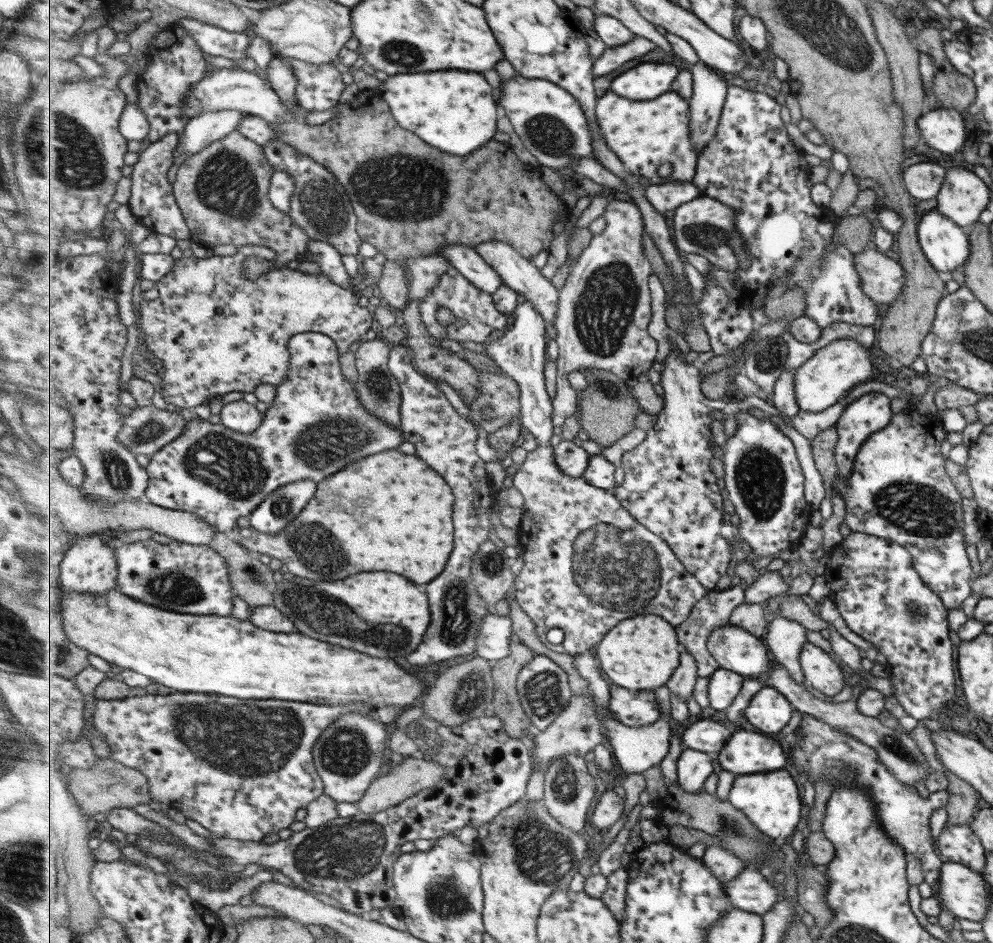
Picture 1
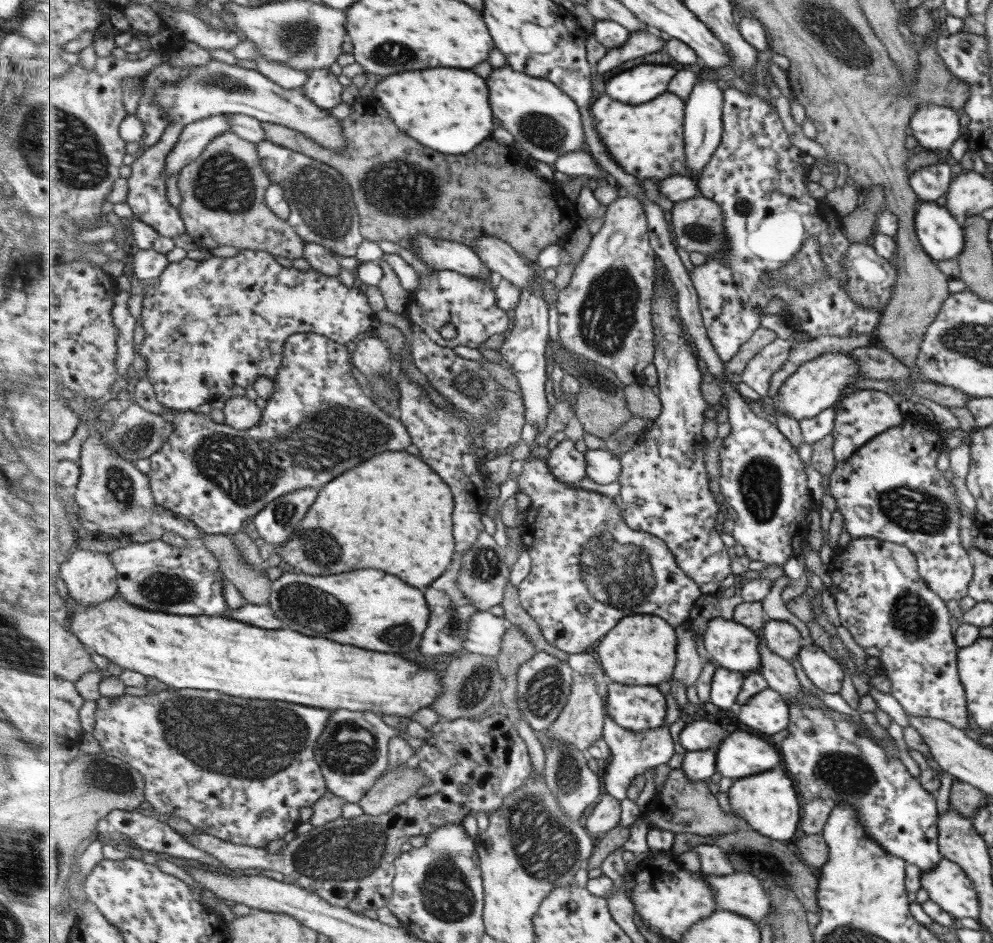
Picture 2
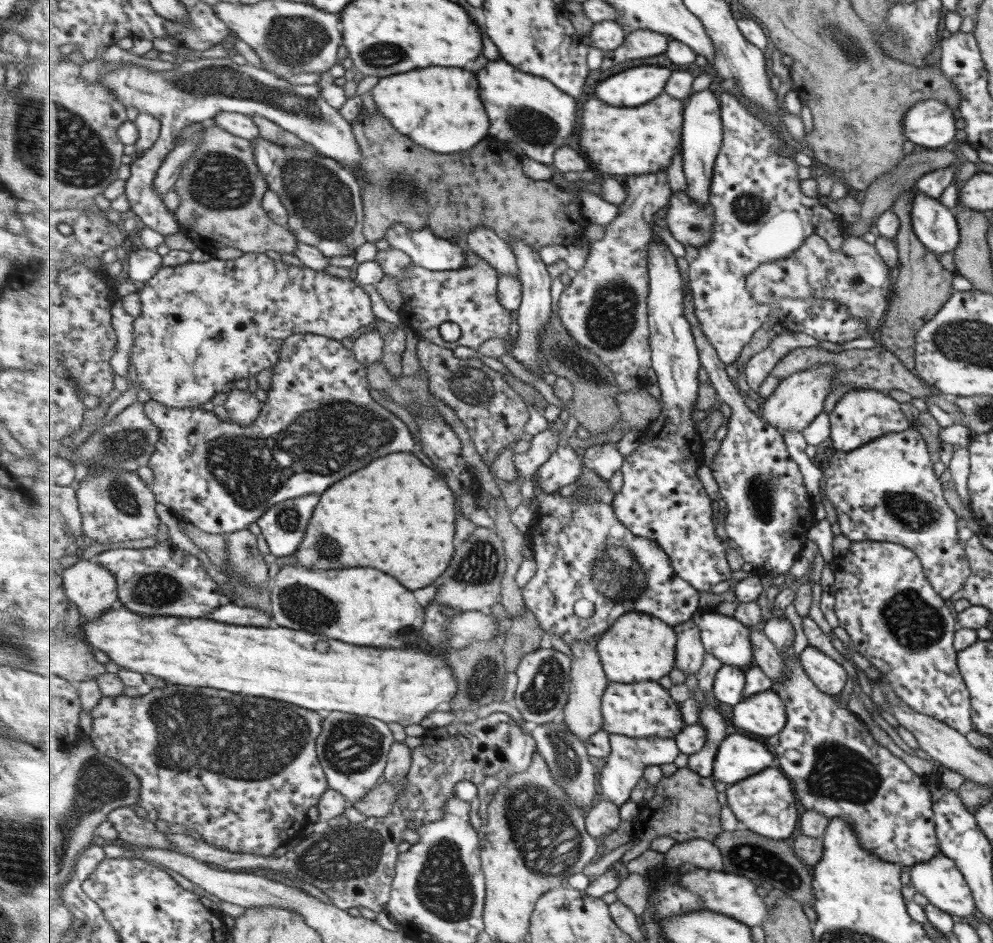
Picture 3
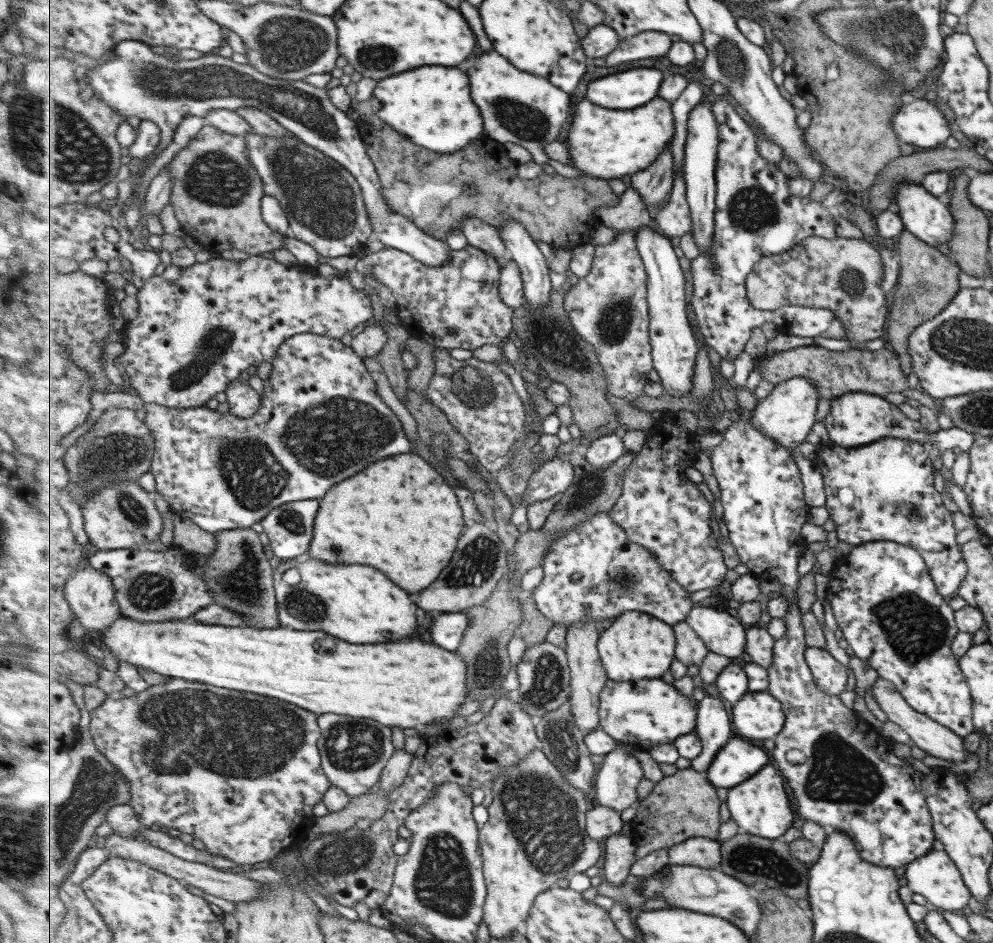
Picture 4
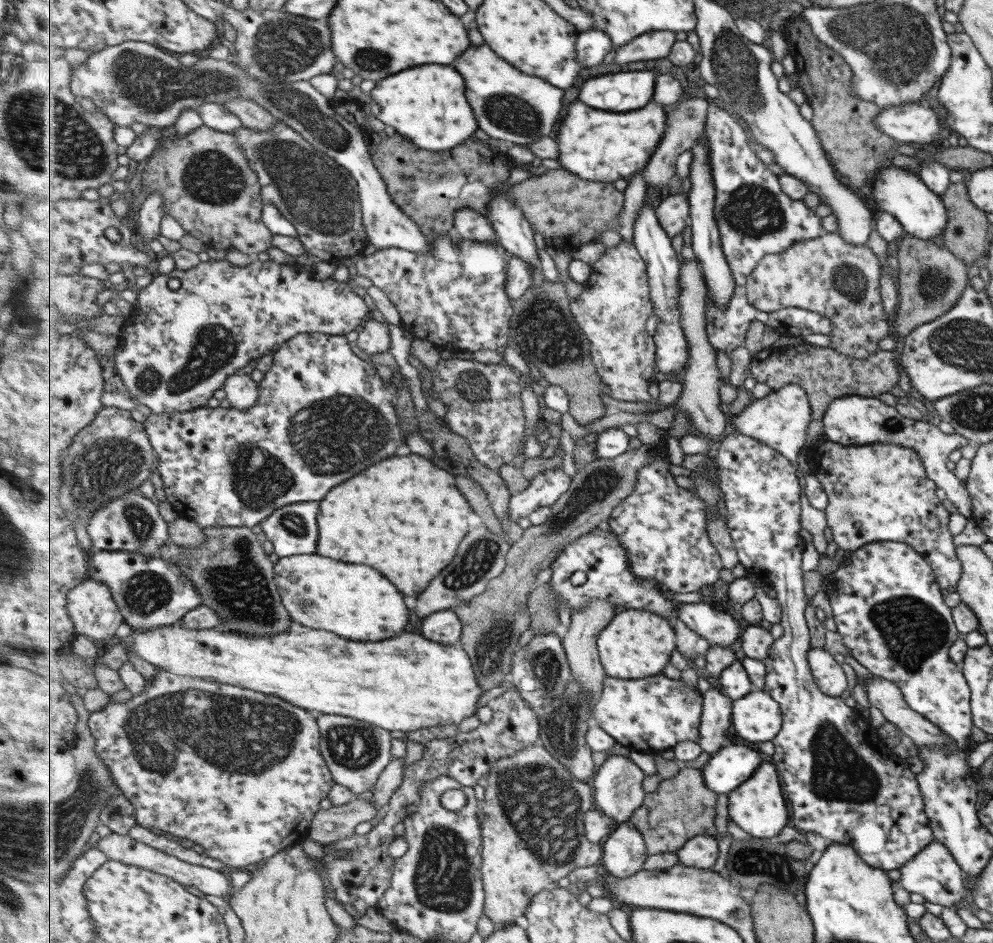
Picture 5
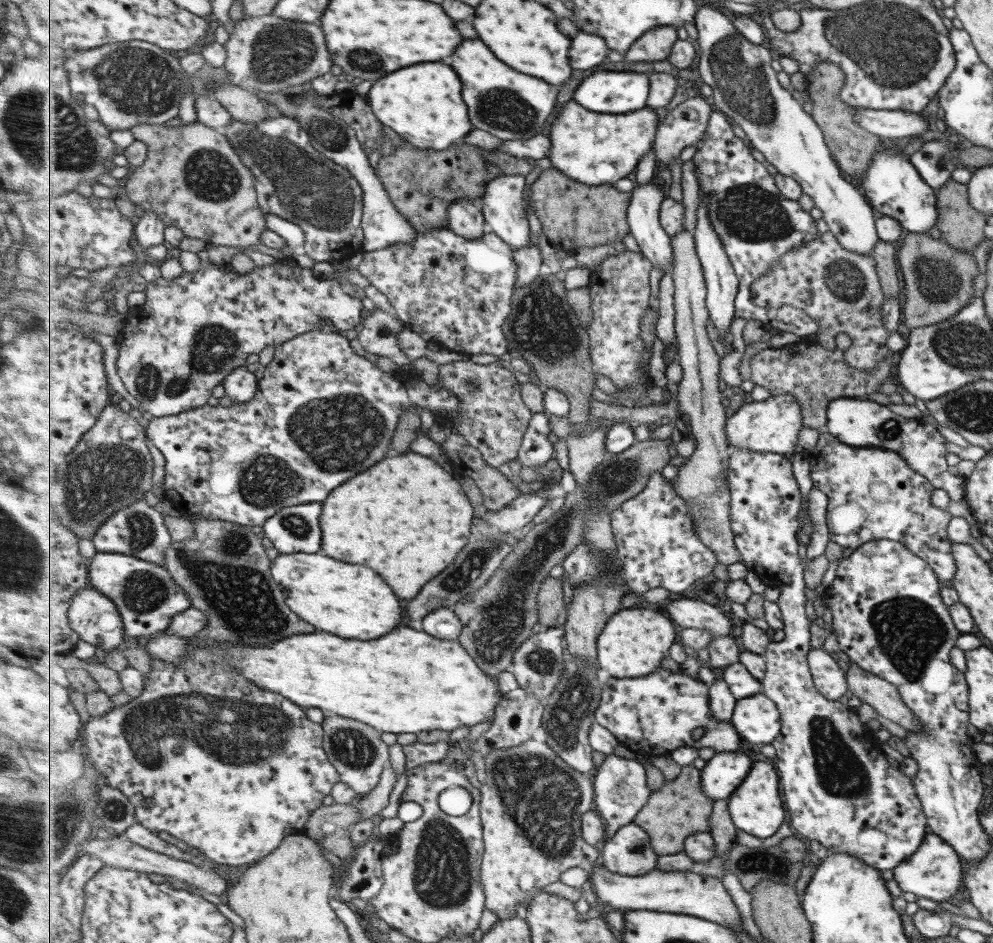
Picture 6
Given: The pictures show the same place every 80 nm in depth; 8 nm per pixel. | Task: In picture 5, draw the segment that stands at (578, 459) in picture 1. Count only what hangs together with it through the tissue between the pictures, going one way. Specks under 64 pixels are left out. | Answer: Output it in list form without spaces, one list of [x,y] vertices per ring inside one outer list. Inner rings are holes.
[[[561,468],[537,474],[529,488],[512,495],[508,516],[516,523],[541,506],[552,507],[570,489],[571,483],[572,478]]]

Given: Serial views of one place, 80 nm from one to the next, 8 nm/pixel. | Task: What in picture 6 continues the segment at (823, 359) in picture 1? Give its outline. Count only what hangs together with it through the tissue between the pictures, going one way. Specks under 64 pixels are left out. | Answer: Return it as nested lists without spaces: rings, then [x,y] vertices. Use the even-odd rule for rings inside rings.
[[[780,394],[763,402],[746,401],[735,414],[730,416],[726,424],[726,431],[730,444],[738,446],[738,448],[752,448],[757,452],[773,452],[786,455],[787,453],[794,453],[793,450],[795,450],[795,444],[799,440],[799,432],[803,430],[803,426],[803,411],[800,402],[792,394]]]

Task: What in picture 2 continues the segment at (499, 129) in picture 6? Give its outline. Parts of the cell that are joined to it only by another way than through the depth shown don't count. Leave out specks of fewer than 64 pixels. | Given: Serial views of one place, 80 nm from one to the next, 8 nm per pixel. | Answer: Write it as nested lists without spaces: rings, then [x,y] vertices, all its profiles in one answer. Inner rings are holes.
[[[495,68],[487,78],[491,82],[491,106],[495,106],[495,118],[501,120],[500,126],[510,132],[513,139],[534,159],[554,165],[559,157],[568,152],[581,151],[586,142],[586,130],[583,128],[583,117],[575,99],[567,94],[562,87],[546,78],[529,76],[522,72],[515,72],[513,68]]]

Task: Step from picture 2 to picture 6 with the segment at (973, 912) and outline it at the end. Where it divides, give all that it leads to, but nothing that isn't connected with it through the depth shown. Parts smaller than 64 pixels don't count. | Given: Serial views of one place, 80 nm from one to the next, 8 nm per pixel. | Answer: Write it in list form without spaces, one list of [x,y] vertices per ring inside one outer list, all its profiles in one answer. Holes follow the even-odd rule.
[[[929,831],[922,836],[918,849],[895,865],[891,872],[900,890],[911,892],[916,897],[928,898],[937,903],[952,902],[959,897],[957,888],[962,878],[958,854],[940,836]]]

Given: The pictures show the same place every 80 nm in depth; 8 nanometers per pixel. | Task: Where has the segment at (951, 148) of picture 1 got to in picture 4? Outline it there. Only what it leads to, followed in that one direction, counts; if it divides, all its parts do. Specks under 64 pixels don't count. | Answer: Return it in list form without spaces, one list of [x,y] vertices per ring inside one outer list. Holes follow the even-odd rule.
[[[931,97],[923,99],[907,99],[903,105],[898,108],[896,113],[890,116],[890,127],[898,138],[899,142],[912,144],[916,149],[933,148],[941,145],[947,140],[949,125],[943,114],[935,105]]]

